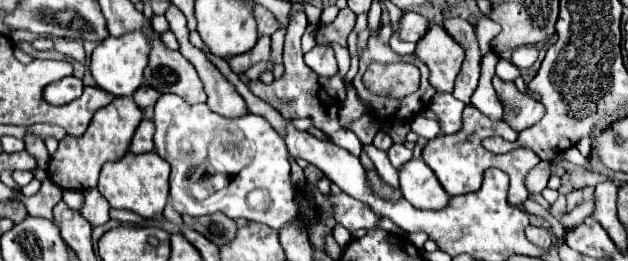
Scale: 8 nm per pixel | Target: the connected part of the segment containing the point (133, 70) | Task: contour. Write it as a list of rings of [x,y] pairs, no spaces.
[[[143,30],[127,32],[119,38],[105,38],[91,54],[91,76],[97,86],[113,96],[131,96],[143,82],[143,70],[149,64],[149,50],[151,50],[151,36]]]

